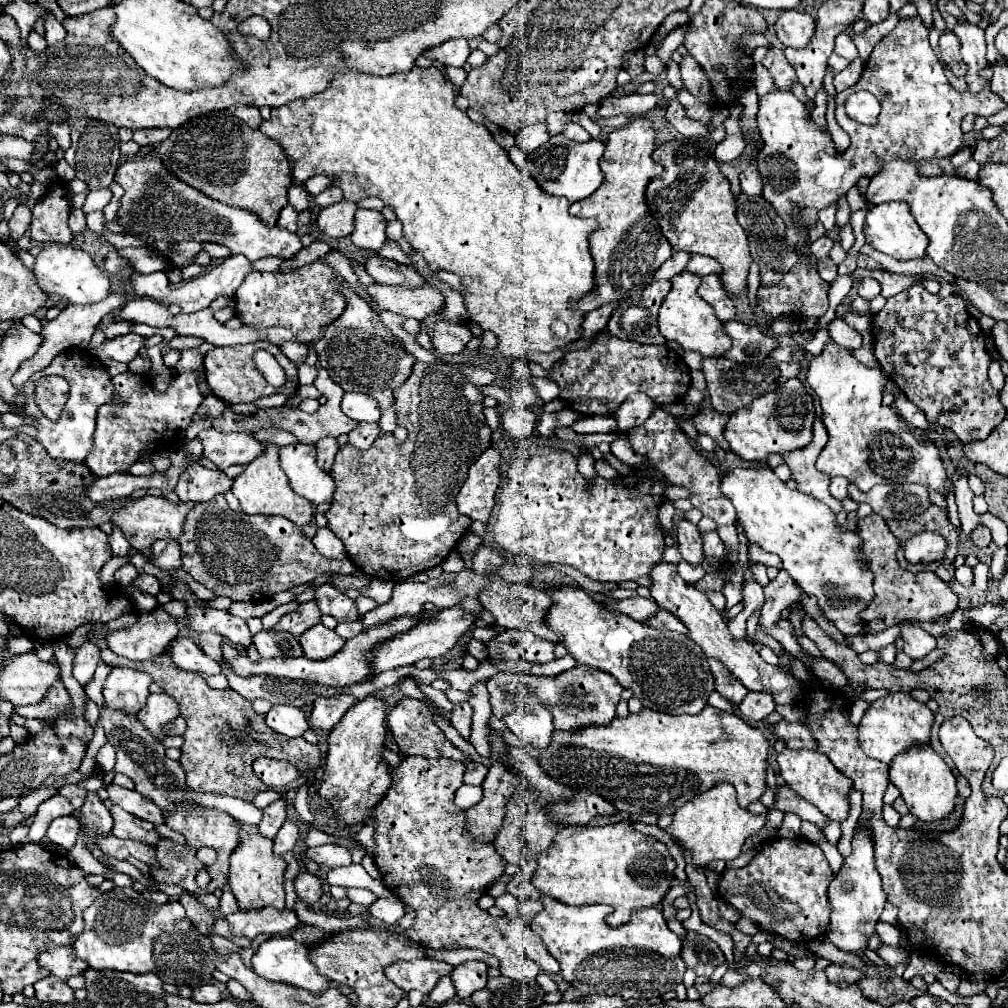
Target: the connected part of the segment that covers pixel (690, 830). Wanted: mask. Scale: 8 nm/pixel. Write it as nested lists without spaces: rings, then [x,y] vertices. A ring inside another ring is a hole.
[[[728,782],[714,784],[706,794],[700,794],[676,810],[674,822],[666,832],[694,854],[696,866],[706,866],[710,860],[734,860],[742,844],[766,826],[766,814],[750,814],[738,804],[736,788]]]

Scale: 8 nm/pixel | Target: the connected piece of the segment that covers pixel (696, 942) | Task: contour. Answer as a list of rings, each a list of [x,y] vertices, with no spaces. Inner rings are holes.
[[[688,932],[684,936],[680,956],[686,968],[692,968],[698,976],[710,976],[716,966],[724,962],[724,954],[716,946],[716,942],[696,932]]]

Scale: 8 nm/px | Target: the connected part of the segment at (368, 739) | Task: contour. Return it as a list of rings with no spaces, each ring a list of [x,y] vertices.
[[[370,694],[364,700],[350,706],[328,736],[324,780],[318,792],[324,800],[332,802],[332,808],[336,810],[338,818],[348,826],[360,824],[368,816],[368,808],[376,806],[392,784],[390,766],[382,758],[382,752],[388,748],[386,710],[388,710],[386,698]]]

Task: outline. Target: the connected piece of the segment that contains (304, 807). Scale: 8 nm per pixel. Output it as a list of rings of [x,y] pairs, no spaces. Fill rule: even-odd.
[[[308,774],[308,784],[300,787],[296,793],[294,800],[294,806],[300,817],[309,823],[314,821],[313,813],[310,812],[310,806],[308,804],[308,790],[314,784],[314,775]]]

